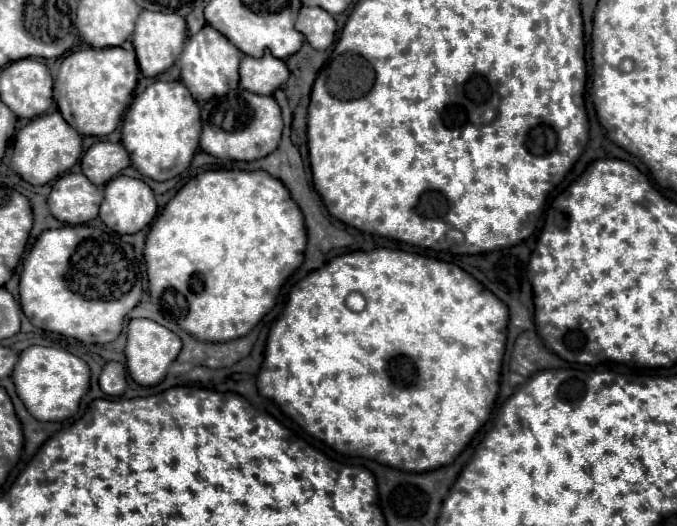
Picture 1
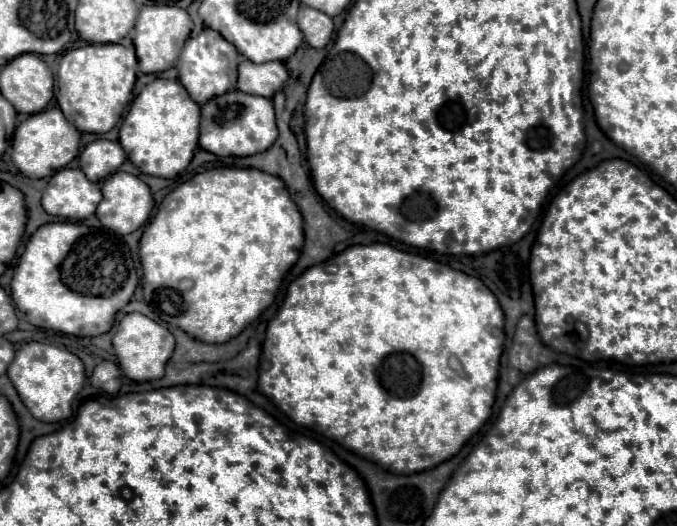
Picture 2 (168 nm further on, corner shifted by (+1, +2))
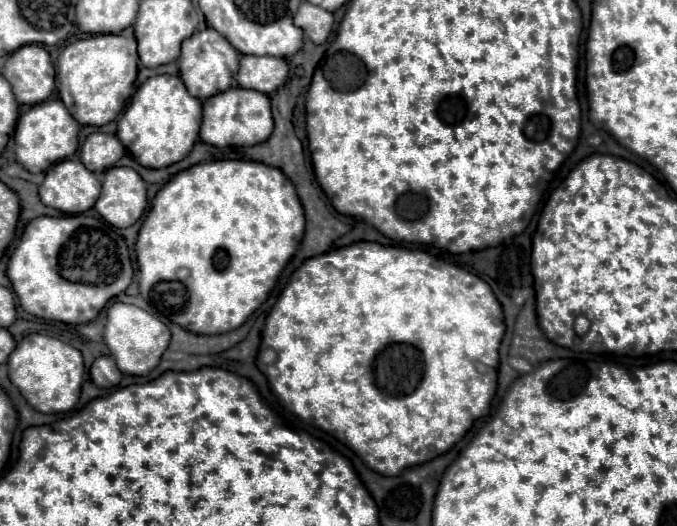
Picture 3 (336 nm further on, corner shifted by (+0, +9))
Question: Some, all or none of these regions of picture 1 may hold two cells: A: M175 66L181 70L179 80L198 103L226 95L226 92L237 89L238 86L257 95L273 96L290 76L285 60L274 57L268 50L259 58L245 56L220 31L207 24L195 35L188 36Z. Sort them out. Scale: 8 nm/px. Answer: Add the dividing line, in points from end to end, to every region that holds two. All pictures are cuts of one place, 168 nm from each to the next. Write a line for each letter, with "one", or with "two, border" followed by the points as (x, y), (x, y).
A: two, border (244, 55), (240, 59), (238, 66), (239, 85)

